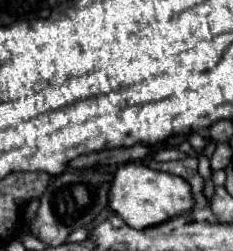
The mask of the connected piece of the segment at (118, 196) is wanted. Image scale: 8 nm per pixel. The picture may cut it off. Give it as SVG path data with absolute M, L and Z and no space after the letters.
M127 162L117 168L115 180L111 182L111 196L107 202L107 208L113 214L121 216L125 220L125 224L135 230L143 230L143 228L161 224L165 220L173 218L175 214L193 216L193 206L195 206L195 202L191 196L191 188L183 178L167 174L167 172L151 170L151 168L147 168L143 164L135 164L135 162Z

